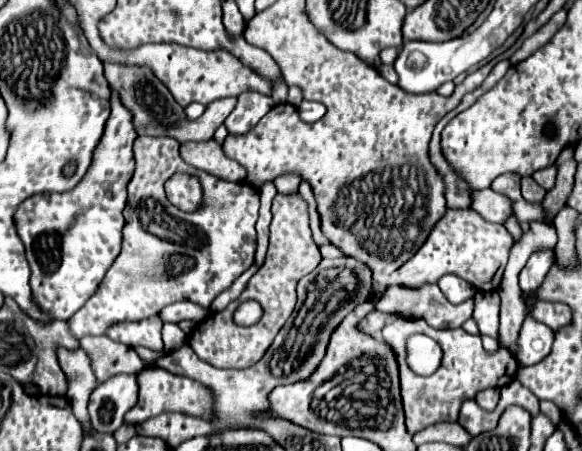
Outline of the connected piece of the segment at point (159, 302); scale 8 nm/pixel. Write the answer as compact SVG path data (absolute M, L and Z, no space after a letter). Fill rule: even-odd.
M138 136L134 142L134 158L136 172L128 184L122 250L94 296L66 320L78 340L104 334L112 322L156 316L164 306L178 300L190 300L210 312L212 300L254 264L254 224L260 206L258 188L246 182L226 182L224 178L214 178L188 166L180 158L174 138ZM176 172L190 172L200 178L204 198L196 212L182 212L168 202L164 184Z

